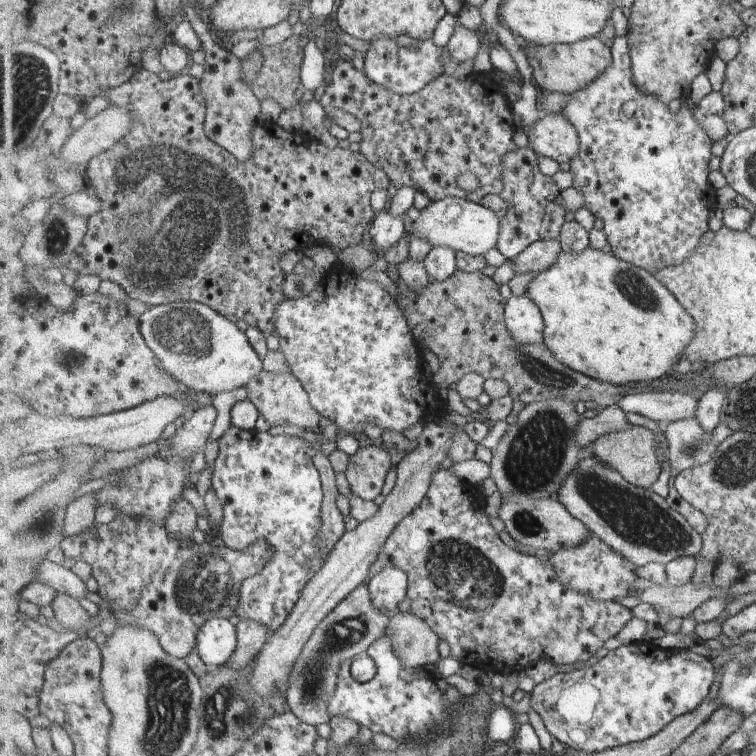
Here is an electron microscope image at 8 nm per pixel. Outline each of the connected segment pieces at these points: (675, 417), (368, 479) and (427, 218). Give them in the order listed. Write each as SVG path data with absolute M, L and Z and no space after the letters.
M646 390L643 393L627 394L619 400L618 405L625 412L642 414L663 425L695 418L699 410L699 398L680 391Z
M379 441L358 448L355 454L349 456L345 471L351 488L361 492L363 498L374 500L381 496L391 466L391 453L392 449Z
M455 197L427 202L428 206L421 210L421 218L412 222L411 236L428 240L431 246L448 246L471 255L485 255L497 247L501 236L502 218L499 218L491 208Z

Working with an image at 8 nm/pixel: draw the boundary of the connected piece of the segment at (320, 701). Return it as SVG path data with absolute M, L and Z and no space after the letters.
M365 582L340 602L315 628L289 674L290 686L286 700L299 720L311 726L330 724L332 717L329 714L329 700L333 700L341 664L345 660L367 654L371 644L385 635L390 618L375 608L369 585Z

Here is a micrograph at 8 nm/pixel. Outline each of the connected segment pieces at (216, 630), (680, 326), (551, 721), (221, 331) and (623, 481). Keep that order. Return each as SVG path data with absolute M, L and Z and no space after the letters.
M215 617L199 630L196 651L209 668L228 663L237 647L237 628L226 618Z
M589 246L583 252L579 252L579 254L561 250L557 262L551 268L547 268L543 272L537 271L537 276L529 282L527 294L531 297L531 300L535 301L535 304L539 305L543 313L545 323L544 343L551 349L551 352L554 352L555 358L559 362L563 362L563 364L569 366L569 368L575 369L578 373L583 373L595 379L597 382L600 381L611 386L624 385L627 382L644 382L647 385L651 381L658 380L658 378L674 374L675 364L677 364L679 359L684 358L685 348L697 336L697 322L695 322L695 318L691 316L690 312L687 312L682 301L675 296L675 293L671 292L670 288L667 288L662 282L659 282L654 273L615 256L615 253L610 249L597 250L597 248Z
M638 642L621 645L616 649L611 649L602 659L591 661L589 668L572 670L566 673L555 673L548 680L536 684L532 693L530 693L529 706L533 711L537 712L545 721L547 730L561 743L567 744L573 749L583 752L595 754L596 752L605 752L618 746L623 746L632 742L643 742L656 734L659 734L666 726L669 726L676 718L697 710L703 700L707 698L707 694L711 692L711 686L715 682L715 672L713 672L713 664L711 659L703 655L694 653L689 648L681 650L664 649L661 646L654 645L652 642Z
M207 303L151 305L139 318L142 335L159 358L159 366L193 392L213 396L231 392L248 385L263 370L263 360L246 331Z
M585 453L577 462L575 468L565 476L561 488L555 498L583 524L587 525L590 532L597 534L601 540L605 540L615 552L619 552L623 558L631 560L635 566L645 566L649 562L659 562L668 565L672 560L681 556L697 556L703 548L703 536L697 532L689 521L679 512L669 506L667 499L655 494L651 489L645 489L631 484L617 469L606 465L594 454Z

